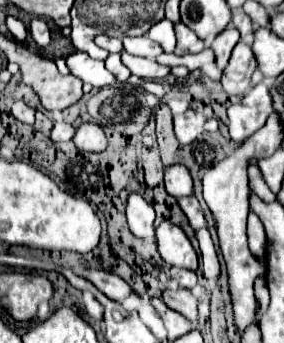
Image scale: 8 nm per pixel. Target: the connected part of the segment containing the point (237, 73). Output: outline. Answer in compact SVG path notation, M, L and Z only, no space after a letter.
M239 41L231 53L227 67L223 69L223 89L227 95L243 95L251 87L253 71L257 69L255 55L249 45Z

